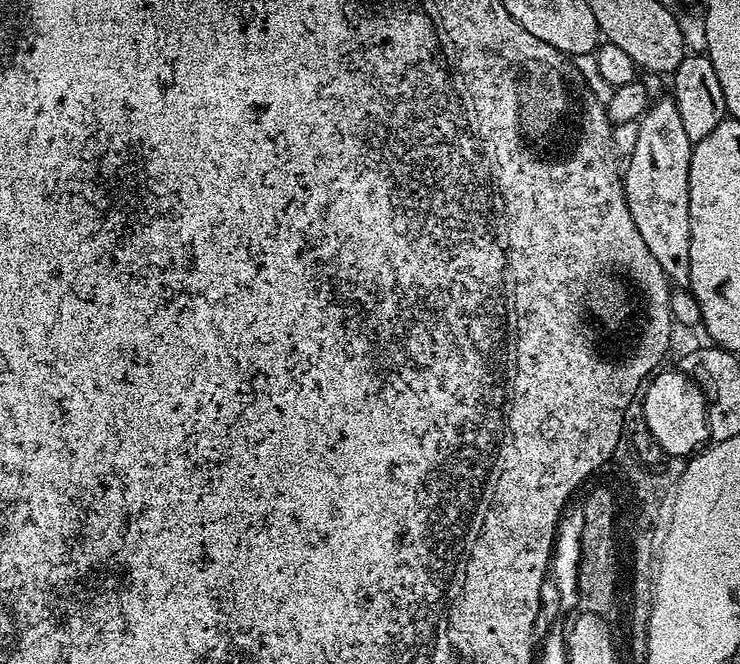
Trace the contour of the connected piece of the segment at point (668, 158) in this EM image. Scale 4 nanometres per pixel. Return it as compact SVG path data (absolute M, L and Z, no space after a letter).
M657 99L640 117L638 142L634 154L627 157L622 179L626 206L642 242L646 242L669 281L684 290L690 278L690 158L694 141L686 138L675 99L664 99Z

